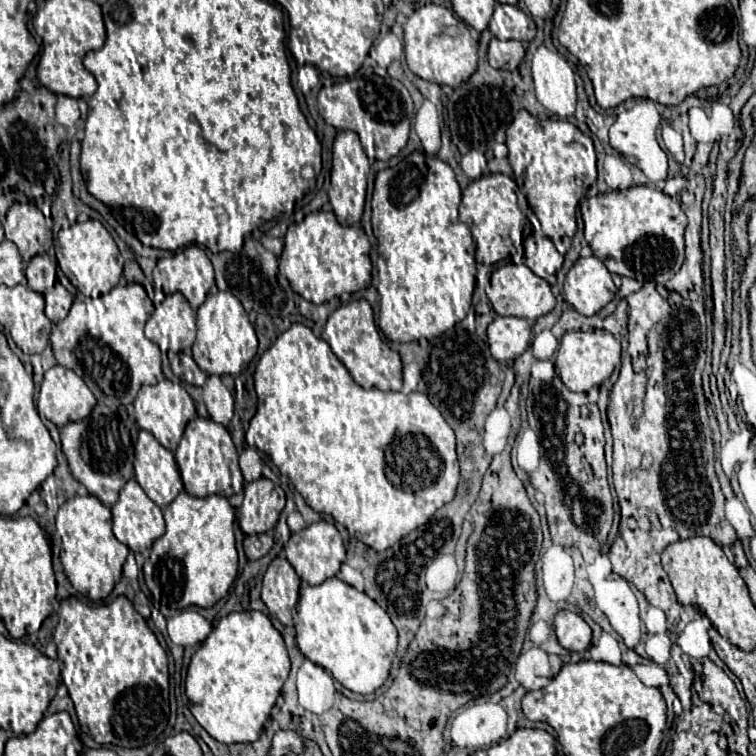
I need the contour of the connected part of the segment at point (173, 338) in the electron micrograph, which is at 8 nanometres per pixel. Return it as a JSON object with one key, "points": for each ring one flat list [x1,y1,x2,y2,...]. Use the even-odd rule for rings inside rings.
{"points":[[170,299,160,303,146,323,146,337,162,351,188,351,196,337,196,313,182,299,170,305]]}

